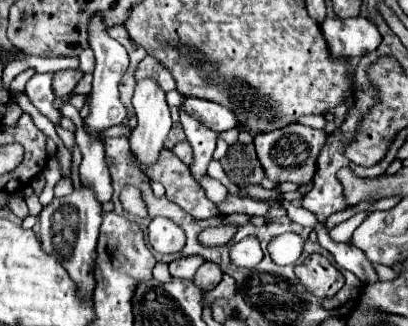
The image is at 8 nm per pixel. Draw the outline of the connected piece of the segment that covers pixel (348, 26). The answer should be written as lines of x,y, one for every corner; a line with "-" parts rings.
363,17
325,19
321,31
325,35
329,53
335,59
361,57
381,45
381,33
371,21

